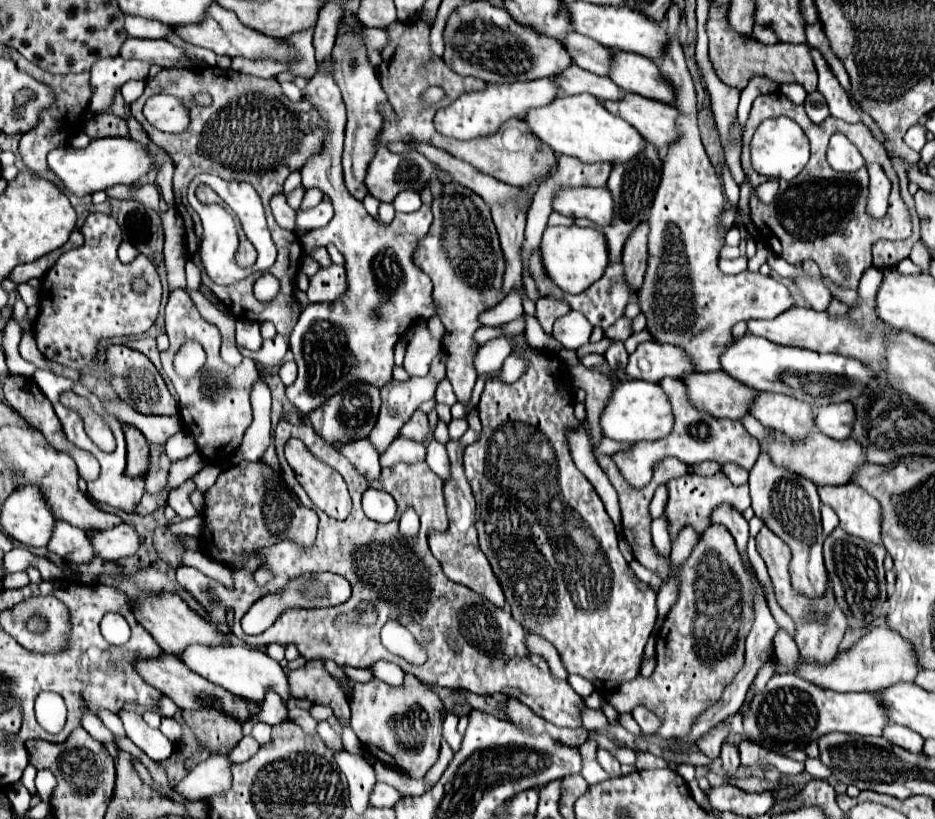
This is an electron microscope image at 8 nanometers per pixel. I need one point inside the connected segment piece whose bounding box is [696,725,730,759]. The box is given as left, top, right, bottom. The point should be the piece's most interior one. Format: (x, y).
(710, 743)

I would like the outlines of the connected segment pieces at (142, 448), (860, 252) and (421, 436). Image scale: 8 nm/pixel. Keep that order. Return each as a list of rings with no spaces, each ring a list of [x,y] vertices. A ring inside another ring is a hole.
[[[122,425],[124,437],[126,437],[126,475],[128,477],[140,477],[144,475],[146,467],[148,467],[148,441],[146,437],[134,427],[134,425]]]
[[[774,91],[774,93],[766,93],[766,95],[758,95],[752,103],[752,111],[748,115],[748,121],[744,125],[744,137],[742,137],[742,169],[746,173],[746,179],[752,187],[752,197],[750,197],[750,213],[752,213],[752,221],[758,227],[758,231],[762,229],[764,239],[768,241],[768,245],[776,251],[778,247],[778,255],[782,259],[786,259],[790,265],[802,263],[802,261],[814,261],[820,271],[822,277],[842,289],[858,289],[858,281],[862,277],[862,273],[872,267],[872,245],[878,239],[908,239],[912,233],[912,225],[910,225],[910,215],[908,209],[898,193],[898,177],[896,171],[892,169],[892,163],[884,151],[884,147],[872,137],[870,129],[860,125],[850,125],[842,119],[836,117],[828,117],[824,123],[812,123],[804,111],[804,105],[794,105],[782,91]],[[786,115],[790,119],[794,119],[802,131],[806,133],[806,137],[810,139],[810,161],[808,165],[800,171],[798,177],[794,177],[792,181],[780,181],[780,191],[776,195],[776,199],[770,205],[764,205],[758,197],[756,197],[756,187],[760,181],[764,181],[762,175],[758,175],[752,165],[750,165],[750,139],[752,133],[756,131],[756,127],[768,119],[768,117],[780,117]],[[832,133],[844,133],[850,141],[860,149],[860,153],[864,155],[866,161],[878,161],[882,165],[882,169],[886,171],[886,175],[892,181],[892,193],[890,193],[890,203],[886,215],[882,219],[872,219],[866,215],[866,197],[868,197],[868,171],[860,169],[856,173],[836,173],[834,169],[830,169],[826,161],[826,147],[828,147],[828,139]],[[836,255],[842,255],[846,265],[848,265],[848,275],[844,275],[838,265],[836,265]]]
[[[414,411],[412,417],[402,425],[400,435],[406,437],[406,439],[414,439],[418,443],[426,443],[428,435],[430,435],[430,423],[428,423],[426,413]]]

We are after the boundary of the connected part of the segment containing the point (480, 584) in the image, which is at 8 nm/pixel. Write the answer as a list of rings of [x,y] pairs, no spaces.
[[[448,441],[446,449],[448,449],[448,457],[450,457],[450,479],[444,483],[444,497],[446,497],[446,511],[448,511],[450,527],[446,533],[434,531],[430,535],[432,555],[440,561],[448,579],[470,587],[478,595],[486,597],[494,607],[504,607],[502,587],[500,587],[500,583],[496,583],[496,577],[492,575],[490,563],[478,545],[478,535],[476,535],[476,527],[474,527],[474,497],[472,497],[470,483],[464,475],[464,467],[462,467],[464,447],[458,441]]]

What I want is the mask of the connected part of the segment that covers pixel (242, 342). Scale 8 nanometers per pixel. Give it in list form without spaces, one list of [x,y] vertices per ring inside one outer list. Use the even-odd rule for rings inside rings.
[[[238,319],[236,321],[236,341],[238,341],[240,347],[244,347],[248,351],[258,351],[260,345],[262,345],[258,323]]]

